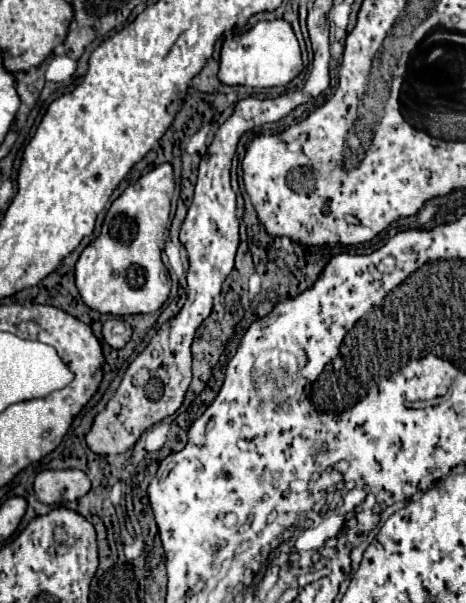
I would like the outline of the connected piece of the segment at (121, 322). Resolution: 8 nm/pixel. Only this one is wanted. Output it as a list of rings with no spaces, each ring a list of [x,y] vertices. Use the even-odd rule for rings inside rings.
[[[110,318],[110,320],[104,322],[102,334],[104,334],[104,340],[112,348],[124,348],[126,342],[130,340],[132,328],[130,328],[130,324],[124,318]]]

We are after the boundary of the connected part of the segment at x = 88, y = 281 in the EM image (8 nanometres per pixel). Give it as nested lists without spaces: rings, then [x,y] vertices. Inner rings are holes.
[[[160,164],[140,180],[130,184],[110,206],[106,212],[102,230],[98,238],[94,238],[86,250],[80,254],[76,262],[76,286],[82,300],[98,312],[114,314],[114,316],[130,316],[130,314],[150,314],[156,312],[170,296],[170,274],[162,264],[160,252],[164,246],[164,230],[170,214],[170,194],[174,192],[174,176],[170,164]]]

